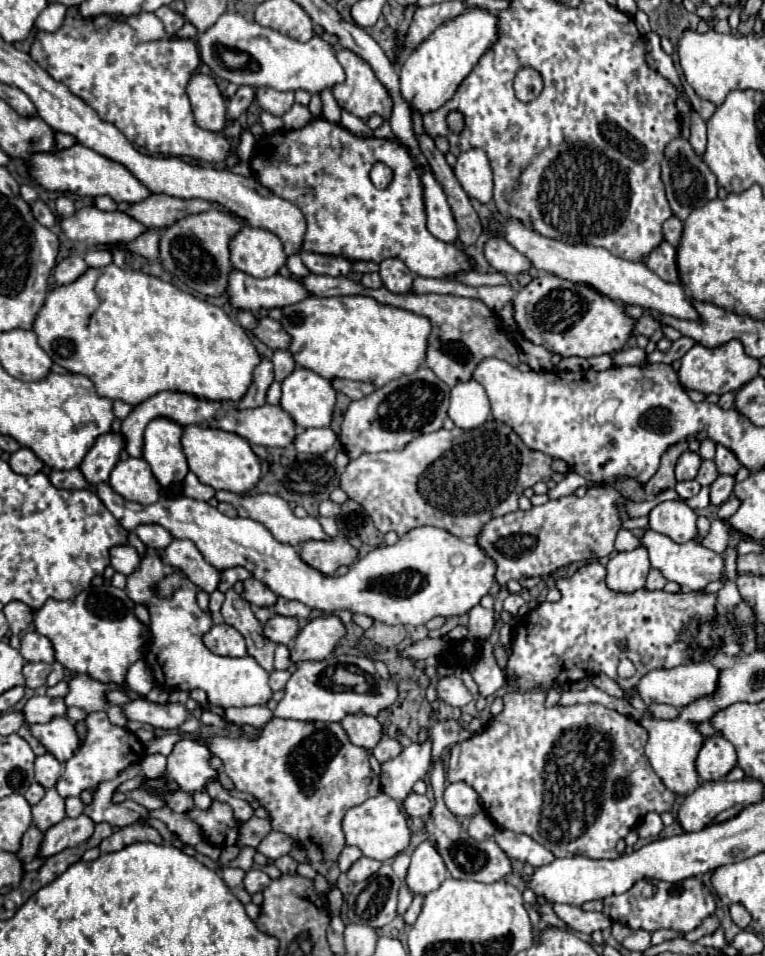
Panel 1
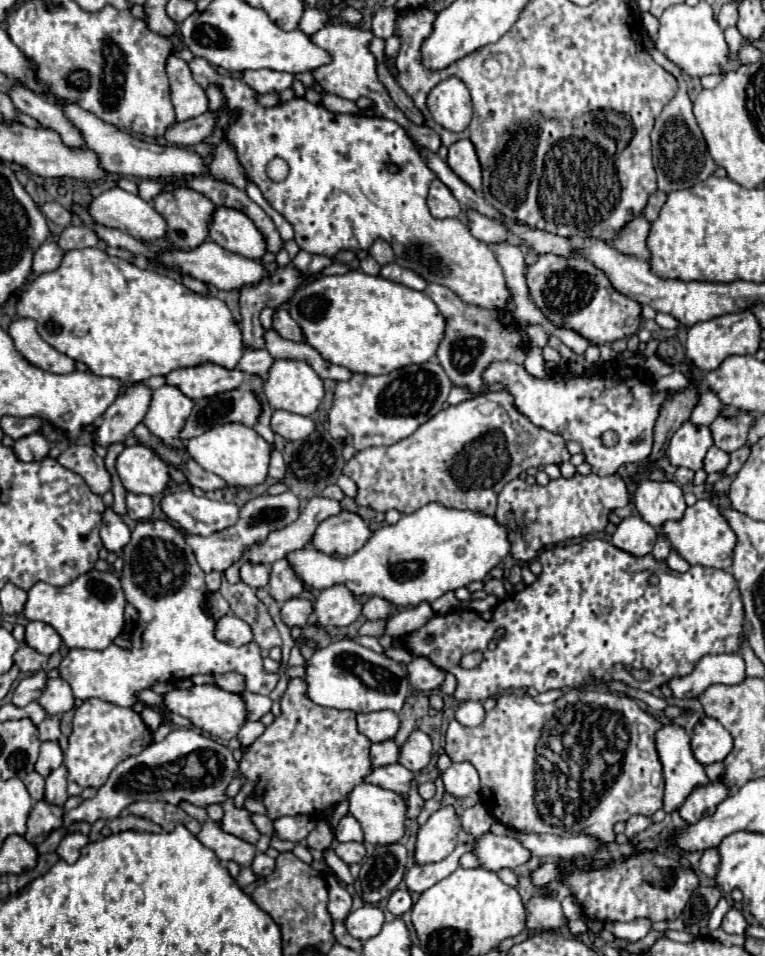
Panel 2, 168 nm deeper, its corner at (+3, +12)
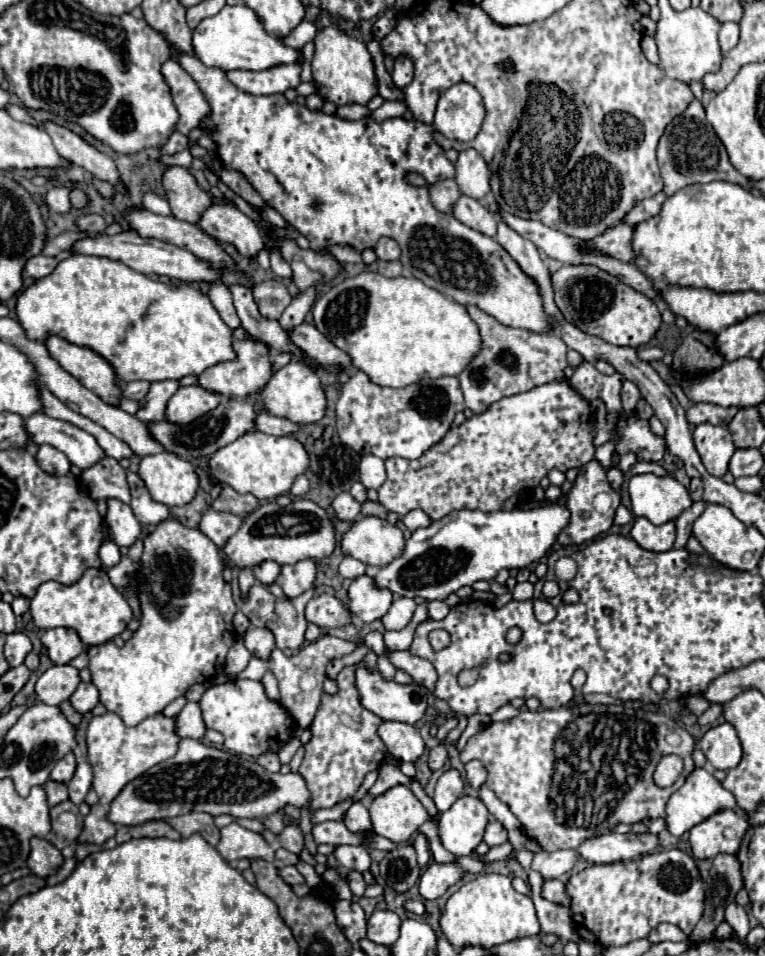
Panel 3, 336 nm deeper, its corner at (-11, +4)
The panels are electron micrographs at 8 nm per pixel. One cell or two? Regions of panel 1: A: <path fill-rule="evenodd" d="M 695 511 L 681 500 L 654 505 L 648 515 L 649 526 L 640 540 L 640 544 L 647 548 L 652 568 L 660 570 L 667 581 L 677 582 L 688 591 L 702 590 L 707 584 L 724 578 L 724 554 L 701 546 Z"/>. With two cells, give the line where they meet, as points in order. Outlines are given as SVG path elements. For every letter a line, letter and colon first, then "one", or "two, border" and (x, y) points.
A: two, border (647, 528), (668, 535), (678, 543), (697, 535)

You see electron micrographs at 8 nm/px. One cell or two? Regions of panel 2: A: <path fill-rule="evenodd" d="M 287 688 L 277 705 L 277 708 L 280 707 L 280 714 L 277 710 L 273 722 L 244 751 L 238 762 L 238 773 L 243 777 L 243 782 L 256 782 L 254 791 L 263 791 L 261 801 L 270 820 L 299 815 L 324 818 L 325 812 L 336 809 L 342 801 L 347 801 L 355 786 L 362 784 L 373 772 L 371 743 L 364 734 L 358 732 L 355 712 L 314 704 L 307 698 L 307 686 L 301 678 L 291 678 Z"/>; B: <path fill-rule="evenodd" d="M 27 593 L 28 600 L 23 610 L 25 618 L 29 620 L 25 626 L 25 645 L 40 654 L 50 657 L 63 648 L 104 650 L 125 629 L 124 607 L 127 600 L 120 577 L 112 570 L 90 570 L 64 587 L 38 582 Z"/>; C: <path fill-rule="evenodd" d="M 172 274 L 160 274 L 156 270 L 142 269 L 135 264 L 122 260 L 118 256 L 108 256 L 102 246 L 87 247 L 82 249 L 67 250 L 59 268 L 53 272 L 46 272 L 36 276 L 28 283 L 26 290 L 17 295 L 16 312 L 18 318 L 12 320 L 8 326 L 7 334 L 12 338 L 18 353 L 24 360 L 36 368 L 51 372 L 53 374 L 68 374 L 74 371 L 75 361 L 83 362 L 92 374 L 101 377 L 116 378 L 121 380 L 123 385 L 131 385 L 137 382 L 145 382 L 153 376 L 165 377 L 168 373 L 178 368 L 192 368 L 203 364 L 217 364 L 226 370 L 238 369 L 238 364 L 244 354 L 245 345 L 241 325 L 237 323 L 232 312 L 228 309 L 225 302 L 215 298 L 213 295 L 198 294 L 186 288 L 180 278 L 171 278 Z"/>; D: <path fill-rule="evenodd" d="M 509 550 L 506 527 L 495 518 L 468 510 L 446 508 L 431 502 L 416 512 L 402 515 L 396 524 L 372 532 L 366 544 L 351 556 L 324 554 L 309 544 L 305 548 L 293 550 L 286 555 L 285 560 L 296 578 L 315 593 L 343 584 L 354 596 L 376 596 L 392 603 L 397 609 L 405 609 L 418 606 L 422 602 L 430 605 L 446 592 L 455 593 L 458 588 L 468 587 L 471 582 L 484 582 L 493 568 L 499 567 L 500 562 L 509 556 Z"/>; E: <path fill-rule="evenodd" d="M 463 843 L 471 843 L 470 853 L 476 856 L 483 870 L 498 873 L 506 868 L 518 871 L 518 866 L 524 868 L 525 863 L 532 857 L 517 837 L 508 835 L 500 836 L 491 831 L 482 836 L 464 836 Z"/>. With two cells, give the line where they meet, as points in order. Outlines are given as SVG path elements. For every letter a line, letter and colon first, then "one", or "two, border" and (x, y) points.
A: one
B: two, border (29, 621), (41, 620), (47, 623), (58, 634), (64, 647)
C: two, border (18, 317), (30, 317), (36, 323), (37, 333), (47, 343), (75, 360)
D: one
E: one

